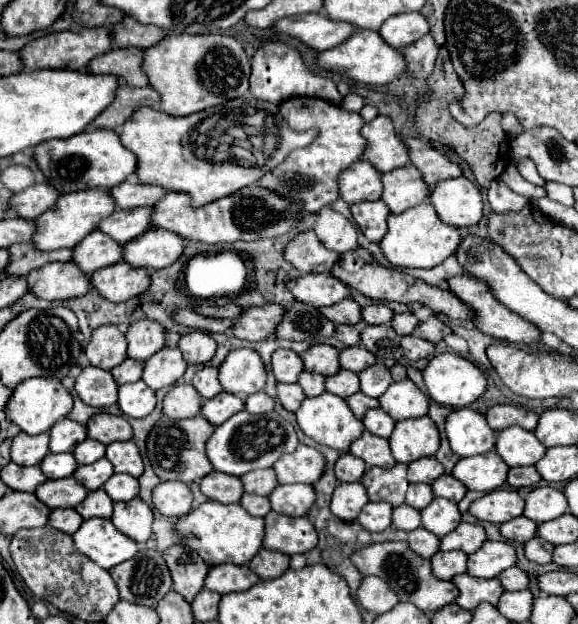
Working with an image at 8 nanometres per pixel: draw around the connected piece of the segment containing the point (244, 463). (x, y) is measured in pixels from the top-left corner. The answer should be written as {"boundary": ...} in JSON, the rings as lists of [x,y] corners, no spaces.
{"boundary":[[[241,411],[227,419],[223,425],[215,427],[215,433],[207,441],[207,457],[213,463],[215,471],[241,477],[255,469],[273,467],[273,463],[283,453],[293,453],[297,445],[299,441],[293,425],[279,413],[271,411],[267,415],[251,415],[247,411]]]}

